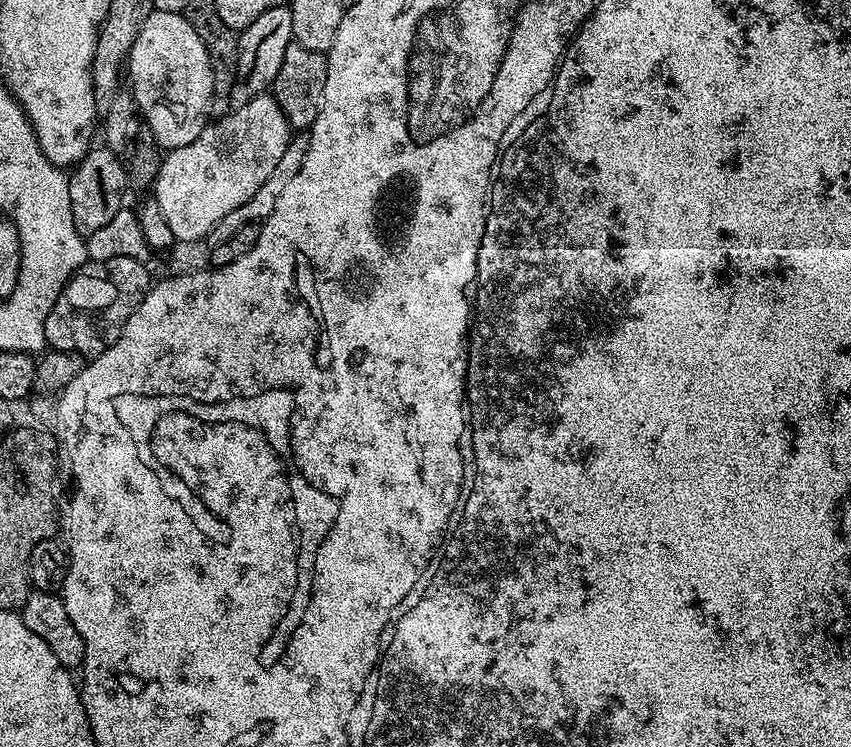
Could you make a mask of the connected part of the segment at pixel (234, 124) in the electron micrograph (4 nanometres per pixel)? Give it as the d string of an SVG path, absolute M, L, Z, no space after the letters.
M275 95L254 96L250 102L232 111L236 112L205 124L202 134L198 134L194 142L173 148L164 156L154 185L154 195L162 210L162 218L166 218L170 226L173 241L192 244L203 236L204 239L211 237L212 228L222 222L230 210L238 210L242 202L250 202L250 198L254 198L258 186L262 186L262 182L274 174L274 166L278 166L278 162L282 162L282 154L286 154L290 129L286 114L282 114Z

